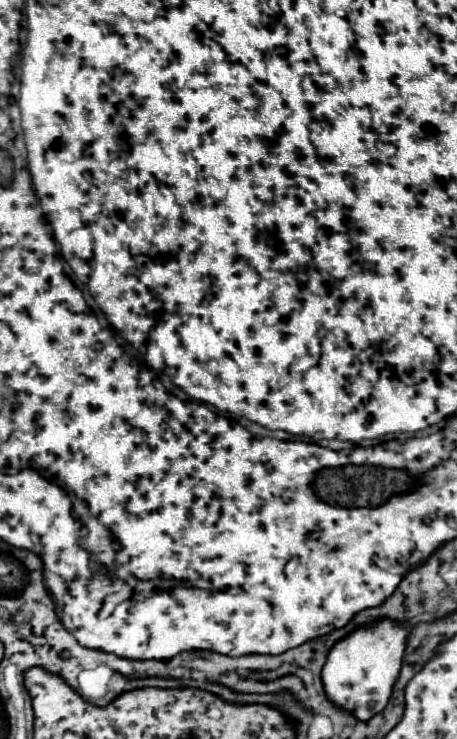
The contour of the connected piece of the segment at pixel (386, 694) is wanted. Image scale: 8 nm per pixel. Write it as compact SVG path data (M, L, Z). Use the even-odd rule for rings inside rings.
M381 621L381 625L369 625L369 629L357 629L357 633L351 633L345 637L345 641L337 641L337 645L329 651L327 663L321 671L327 699L359 721L369 721L381 713L391 697L393 683L397 681L405 641L407 629L397 625L397 621Z

